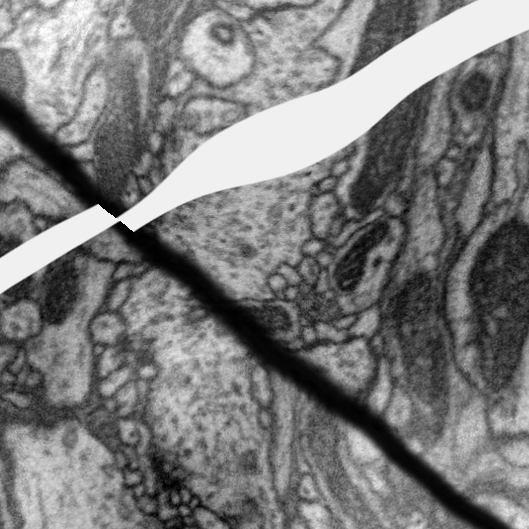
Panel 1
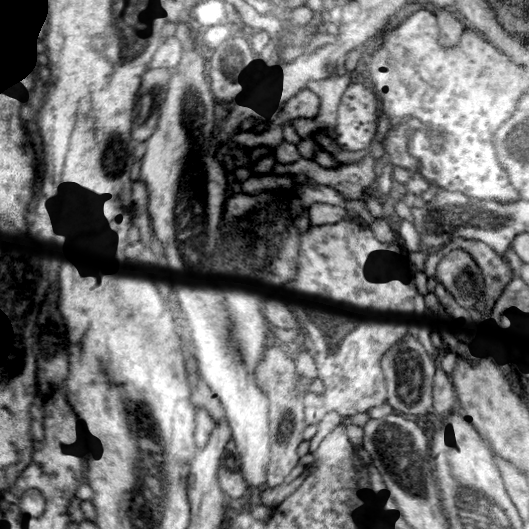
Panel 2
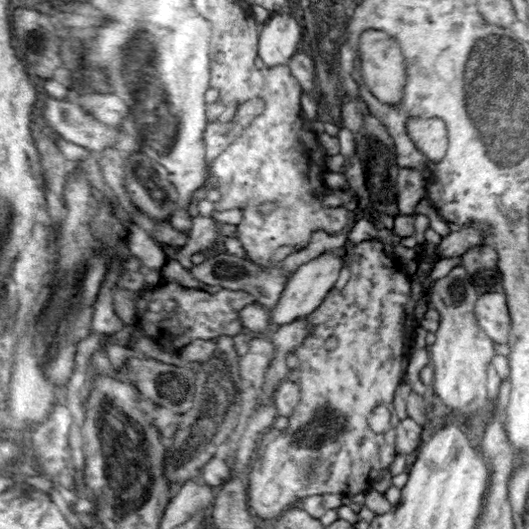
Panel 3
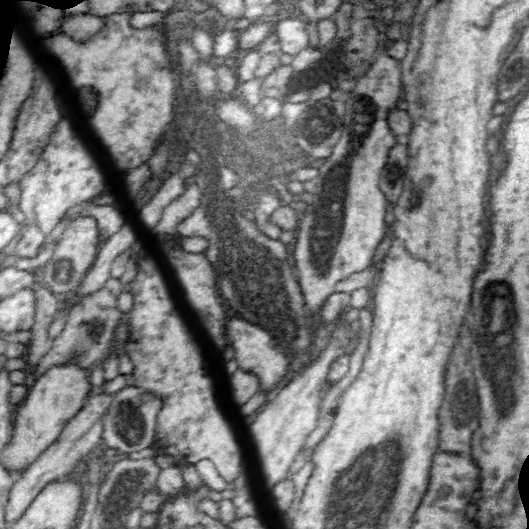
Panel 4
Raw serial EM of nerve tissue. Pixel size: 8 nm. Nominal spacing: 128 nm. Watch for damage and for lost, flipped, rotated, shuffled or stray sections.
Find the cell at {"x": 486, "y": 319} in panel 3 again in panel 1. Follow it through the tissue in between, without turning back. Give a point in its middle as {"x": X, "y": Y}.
{"x": 16, "y": 323}

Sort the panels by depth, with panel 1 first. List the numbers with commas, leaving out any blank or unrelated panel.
1, 3, 4, 2

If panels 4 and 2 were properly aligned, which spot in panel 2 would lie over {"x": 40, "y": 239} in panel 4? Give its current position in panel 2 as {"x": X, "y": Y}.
{"x": 495, "y": 247}

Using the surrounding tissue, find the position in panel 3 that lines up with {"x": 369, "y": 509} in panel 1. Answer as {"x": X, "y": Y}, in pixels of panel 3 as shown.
{"x": 149, "y": 479}

